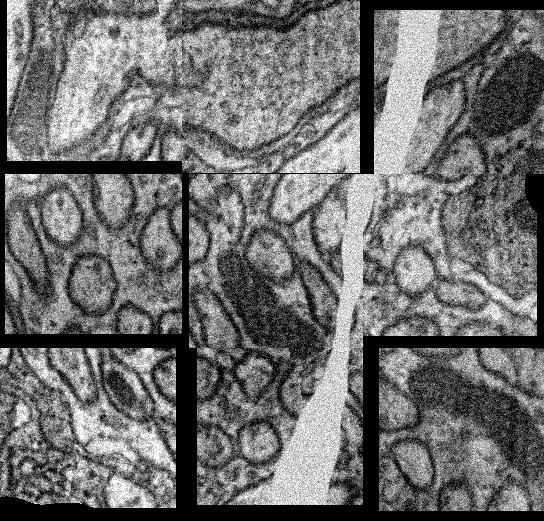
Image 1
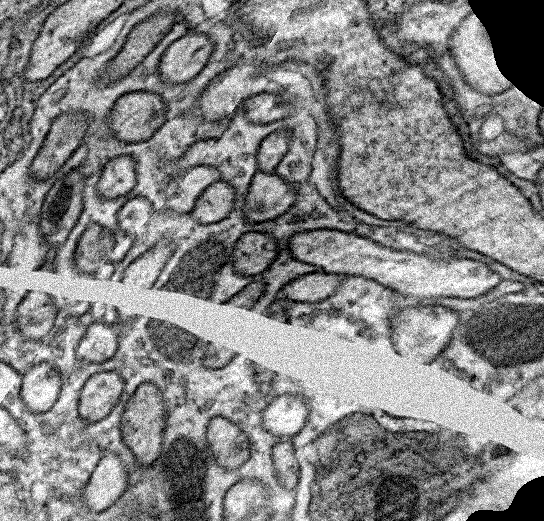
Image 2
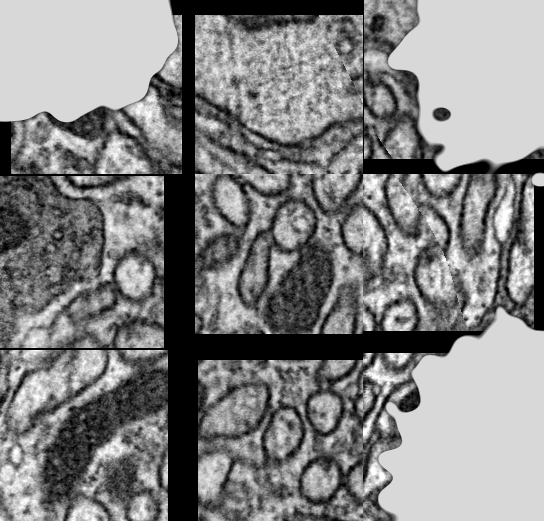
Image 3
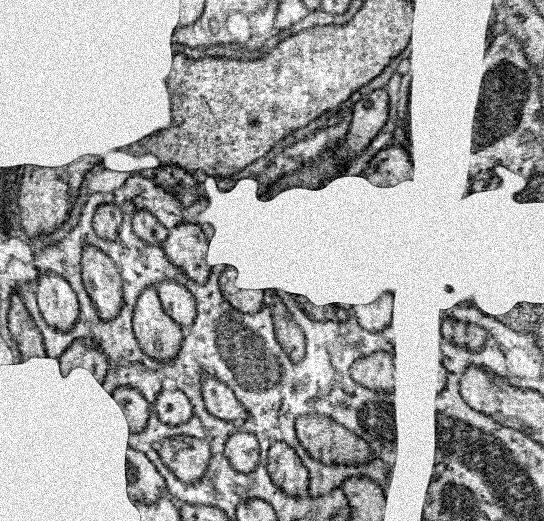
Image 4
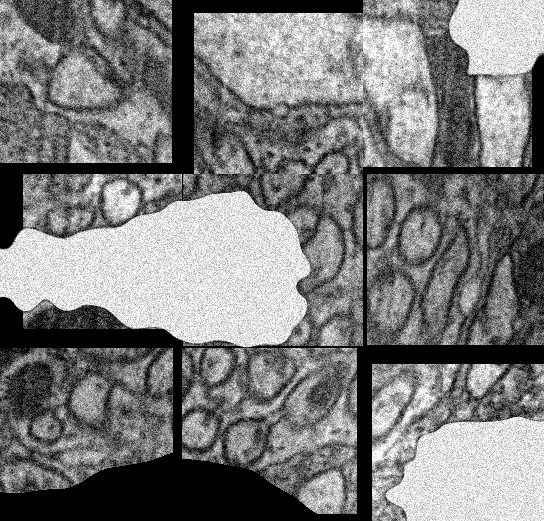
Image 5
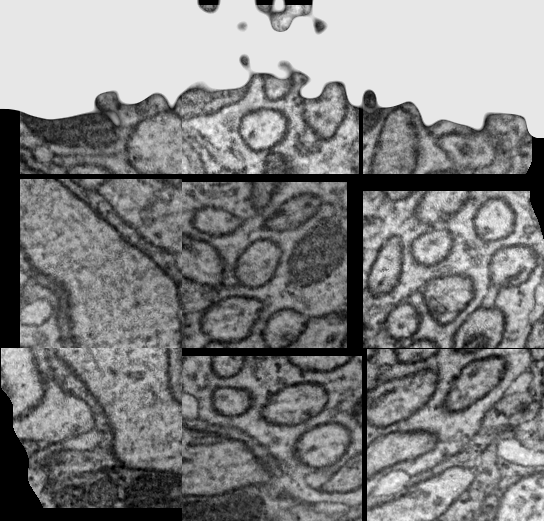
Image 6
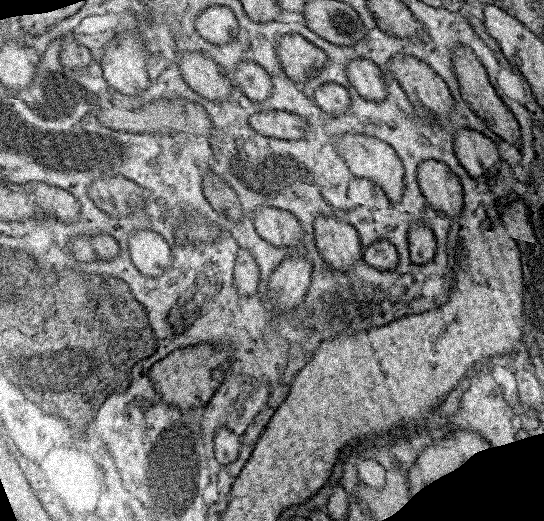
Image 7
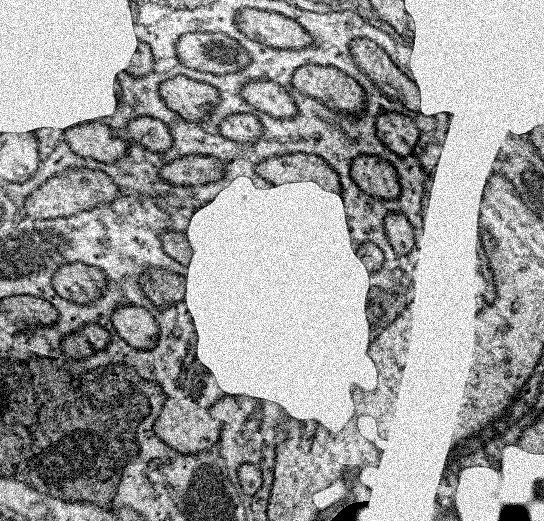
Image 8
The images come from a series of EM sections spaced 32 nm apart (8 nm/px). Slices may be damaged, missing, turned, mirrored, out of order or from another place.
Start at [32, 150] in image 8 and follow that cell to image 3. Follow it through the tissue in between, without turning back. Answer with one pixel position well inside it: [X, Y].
[208, 476]

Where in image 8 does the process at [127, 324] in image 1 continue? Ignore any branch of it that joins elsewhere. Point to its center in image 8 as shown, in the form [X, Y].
[270, 96]

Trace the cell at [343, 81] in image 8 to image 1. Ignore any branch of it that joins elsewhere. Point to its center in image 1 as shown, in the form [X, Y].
[92, 283]

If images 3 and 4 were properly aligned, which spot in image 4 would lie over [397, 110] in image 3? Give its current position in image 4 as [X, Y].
[92, 230]

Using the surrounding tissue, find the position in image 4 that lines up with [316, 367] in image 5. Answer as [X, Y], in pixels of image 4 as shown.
[136, 449]

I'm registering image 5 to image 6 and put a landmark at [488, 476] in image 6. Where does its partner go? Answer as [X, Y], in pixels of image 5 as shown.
[479, 414]

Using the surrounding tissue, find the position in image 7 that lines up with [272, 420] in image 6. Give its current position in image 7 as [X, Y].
[461, 210]

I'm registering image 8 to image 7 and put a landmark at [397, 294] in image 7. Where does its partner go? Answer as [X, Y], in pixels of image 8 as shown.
[394, 290]

